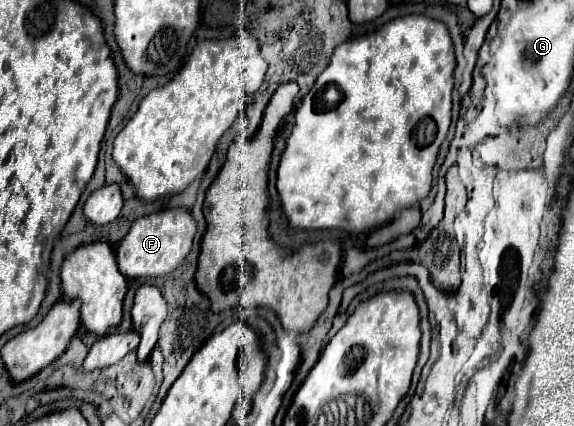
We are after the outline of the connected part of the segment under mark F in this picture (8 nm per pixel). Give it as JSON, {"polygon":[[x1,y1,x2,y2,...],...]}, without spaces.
{"polygon":[[164,209,136,219,126,237,116,247,116,259,126,277,162,277,172,273,190,253,196,235,196,221,188,209]]}

